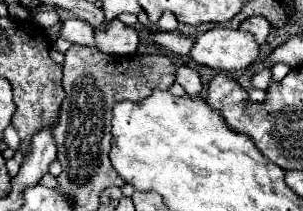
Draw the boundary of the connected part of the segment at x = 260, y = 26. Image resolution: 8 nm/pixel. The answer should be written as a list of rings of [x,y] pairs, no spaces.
[[[250,17],[250,19],[246,19],[246,21],[240,25],[240,29],[250,31],[250,33],[254,35],[254,41],[256,41],[258,45],[262,45],[262,43],[266,41],[266,37],[268,37],[268,33],[270,33],[272,27],[268,27],[266,19],[262,19],[262,17]]]

